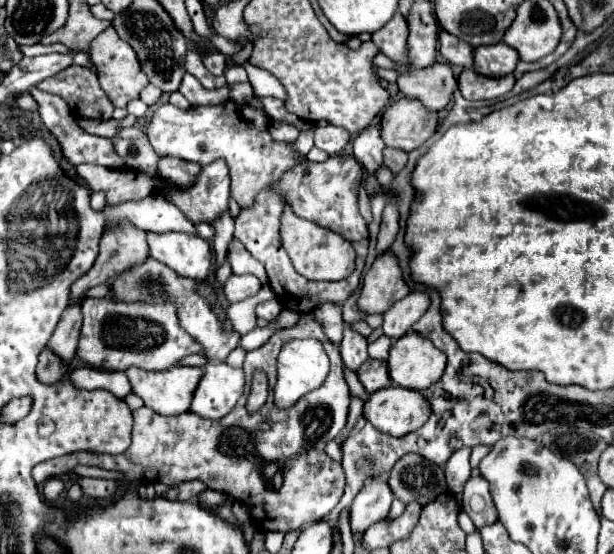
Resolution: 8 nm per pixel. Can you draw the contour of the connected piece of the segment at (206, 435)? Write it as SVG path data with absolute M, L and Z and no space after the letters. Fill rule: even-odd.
M303 312L299 314L299 320L293 328L285 328L271 336L265 344L259 348L247 352L243 370L260 369L266 371L269 381L269 396L265 406L257 414L247 414L245 412L245 396L239 400L239 404L221 420L205 420L201 416L193 416L193 412L185 412L179 416L161 416L153 412L151 408L143 406L133 412L135 424L133 424L133 442L127 452L111 456L111 454L89 454L89 452L79 452L79 454L69 454L61 458L53 458L49 462L41 462L32 469L32 477L37 484L43 484L51 476L59 476L75 468L77 464L89 464L89 466L99 466L107 470L119 470L127 476L127 480L163 480L167 486L175 486L185 480L201 480L207 488L215 492L223 492L229 498L241 500L249 506L253 522L261 526L265 532L295 532L301 530L313 522L323 520L339 502L343 496L343 486L345 486L345 474L339 462L331 460L323 448L329 440L335 440L339 432L345 428L347 422L347 410L349 410L349 386L343 376L343 366L339 368L339 348L325 336L323 326L315 320L313 312ZM295 338L317 338L323 342L325 352L329 356L331 368L329 368L329 378L325 384L309 394L305 394L297 404L289 408L277 408L274 404L273 388L277 377L277 357L283 344L295 340Z

